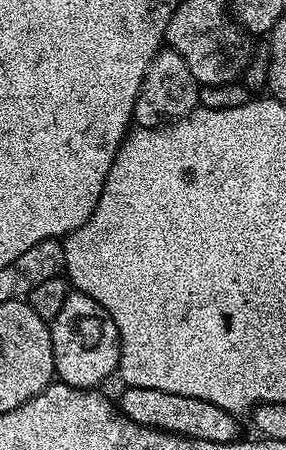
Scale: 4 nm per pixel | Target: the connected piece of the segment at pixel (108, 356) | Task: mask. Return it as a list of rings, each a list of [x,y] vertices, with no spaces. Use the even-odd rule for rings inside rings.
[[[70,292],[63,300],[59,316],[51,319],[49,328],[53,345],[53,368],[56,377],[80,390],[100,387],[104,378],[118,373],[121,364],[121,341],[115,320],[91,296]]]

